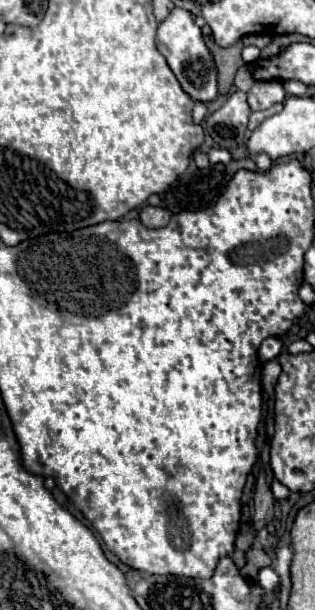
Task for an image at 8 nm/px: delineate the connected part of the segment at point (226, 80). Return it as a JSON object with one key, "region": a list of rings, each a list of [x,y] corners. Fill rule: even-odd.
{"region":[[[203,26],[201,30],[203,30],[205,44],[207,44],[207,48],[211,50],[213,60],[215,60],[219,94],[225,96],[225,94],[231,90],[231,86],[233,86],[233,78],[235,78],[237,68],[243,64],[243,60],[241,60],[243,42],[237,42],[233,48],[221,48],[221,46],[217,46],[217,44],[213,42],[213,38],[211,38],[211,28],[209,28],[209,26]]]}

